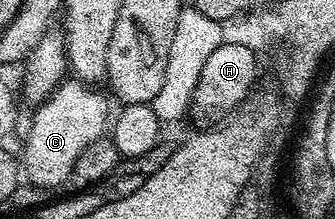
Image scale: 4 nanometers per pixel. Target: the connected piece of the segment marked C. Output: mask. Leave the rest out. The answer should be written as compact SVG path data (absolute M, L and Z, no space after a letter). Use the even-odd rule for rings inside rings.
M68 77L60 86L52 90L52 94L35 108L32 115L32 124L28 127L28 136L24 139L24 155L22 154L22 175L29 184L35 187L56 189L64 182L72 179L74 161L82 154L82 149L90 145L90 141L98 141L105 138L106 128L110 123L110 111L108 115L109 96L103 95L95 86L82 83L75 77Z

